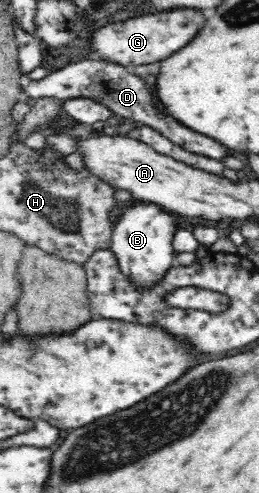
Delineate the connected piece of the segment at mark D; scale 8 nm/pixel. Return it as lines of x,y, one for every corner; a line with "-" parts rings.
90,58
82,59
78,63
66,64
66,66
51,72
45,79
26,81
24,92
26,97
32,98
94,99
94,102
108,108
115,120
133,122
135,126
155,129
164,138
184,147
187,151
220,161
221,158
228,156
228,151
222,145
208,139
206,135
192,131
184,123
176,121
172,115
161,111
156,98
142,79
132,75
129,69
116,63

